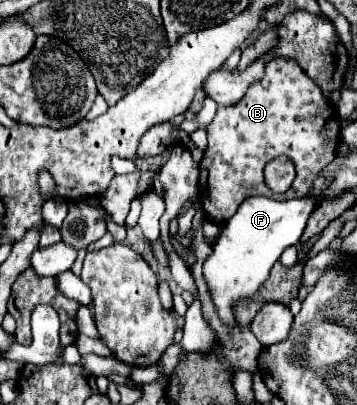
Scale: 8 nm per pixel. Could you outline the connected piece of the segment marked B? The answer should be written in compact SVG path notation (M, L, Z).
M275 56L267 62L263 78L251 84L237 104L217 108L207 136L209 144L201 160L205 164L207 158L207 196L205 188L201 188L199 202L209 220L223 224L237 212L245 198L275 196L263 180L263 168L277 156L291 158L297 170L291 188L281 198L309 196L321 168L335 158L341 142L341 118L337 108L295 60Z

